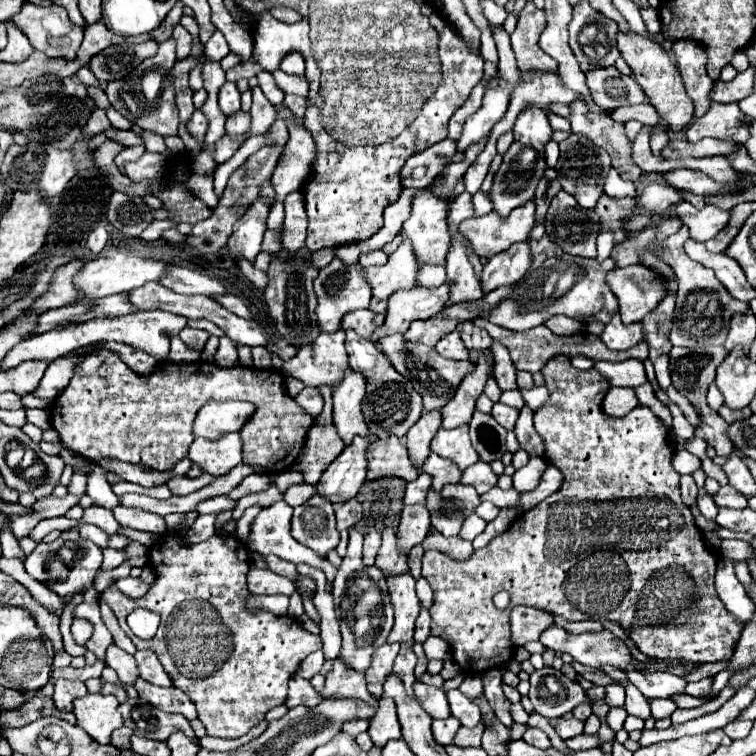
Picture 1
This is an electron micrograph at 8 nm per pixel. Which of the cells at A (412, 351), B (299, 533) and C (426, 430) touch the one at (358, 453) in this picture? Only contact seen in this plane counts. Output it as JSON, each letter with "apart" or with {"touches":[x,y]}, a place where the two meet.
{"A":"apart","B":{"touches":[325,498]},"C":"apart"}

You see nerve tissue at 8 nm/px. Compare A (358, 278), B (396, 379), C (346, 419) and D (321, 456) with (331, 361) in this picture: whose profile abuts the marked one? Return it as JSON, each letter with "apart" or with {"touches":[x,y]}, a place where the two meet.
{"A":{"touches":[332,331]},"B":{"touches":[346,351]},"C":{"touches":[342,378]},"D":{"touches":[324,384]}}

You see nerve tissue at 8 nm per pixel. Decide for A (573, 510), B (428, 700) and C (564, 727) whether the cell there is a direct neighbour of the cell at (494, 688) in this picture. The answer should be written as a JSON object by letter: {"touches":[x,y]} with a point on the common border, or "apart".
{"A":{"touches":[492,668]},"B":"apart","C":"apart"}

